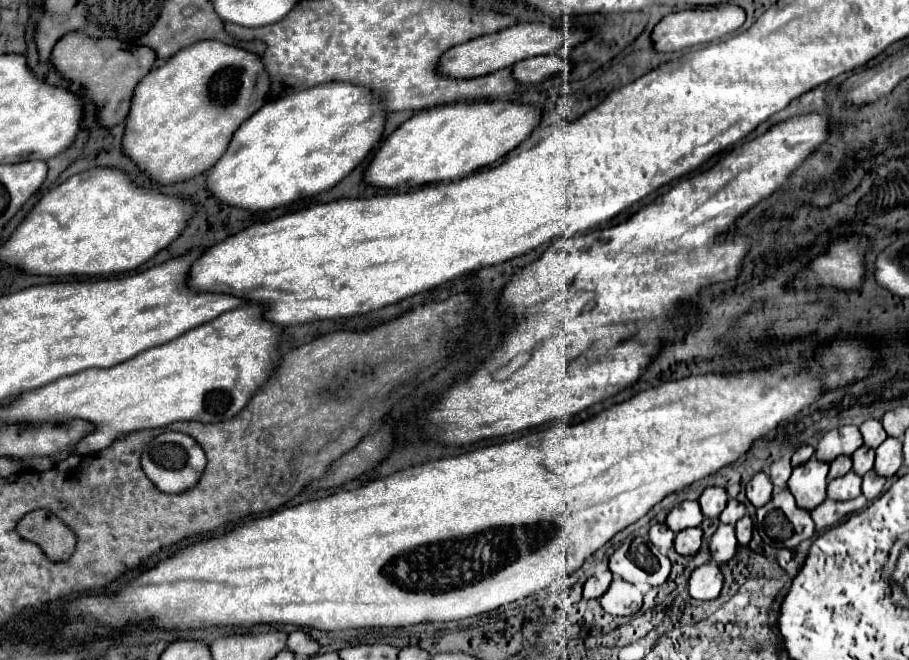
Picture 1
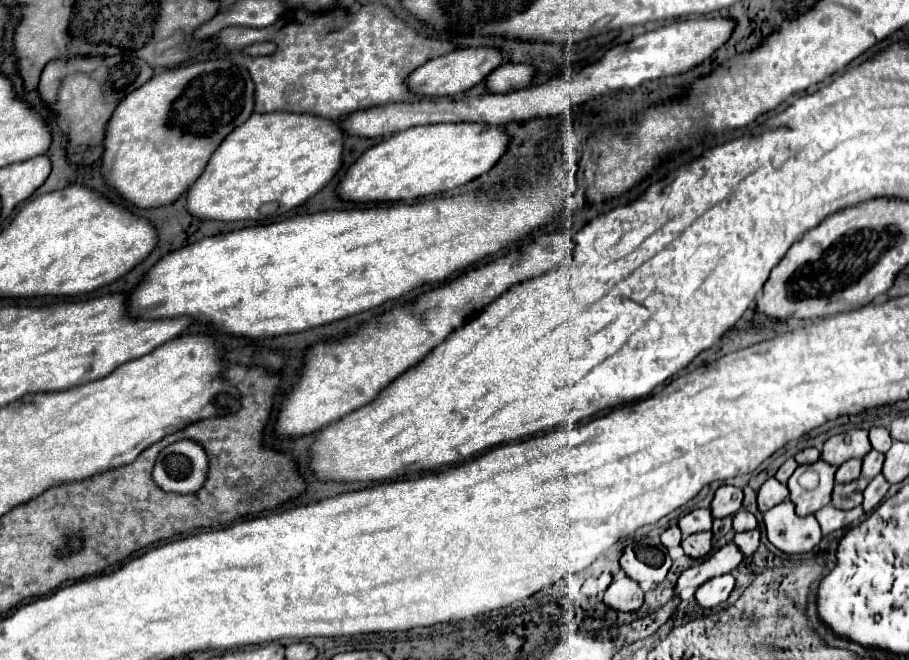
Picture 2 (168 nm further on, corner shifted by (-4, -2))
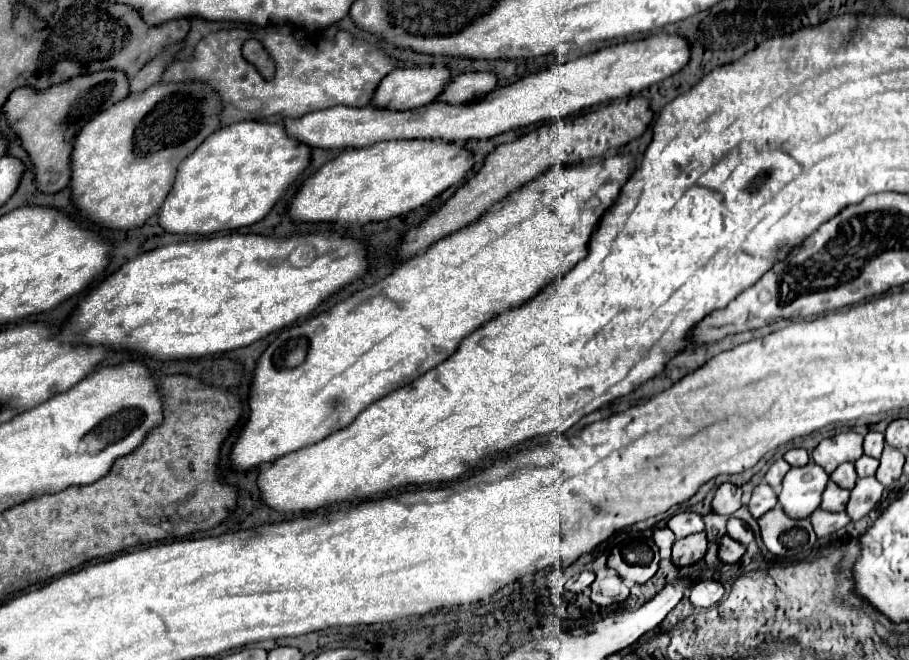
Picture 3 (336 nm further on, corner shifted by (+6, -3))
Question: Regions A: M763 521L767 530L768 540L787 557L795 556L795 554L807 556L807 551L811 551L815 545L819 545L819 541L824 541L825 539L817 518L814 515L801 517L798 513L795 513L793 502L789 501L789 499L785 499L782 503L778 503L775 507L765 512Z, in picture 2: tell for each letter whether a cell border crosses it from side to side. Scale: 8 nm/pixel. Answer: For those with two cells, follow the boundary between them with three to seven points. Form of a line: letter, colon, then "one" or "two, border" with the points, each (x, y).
A: one

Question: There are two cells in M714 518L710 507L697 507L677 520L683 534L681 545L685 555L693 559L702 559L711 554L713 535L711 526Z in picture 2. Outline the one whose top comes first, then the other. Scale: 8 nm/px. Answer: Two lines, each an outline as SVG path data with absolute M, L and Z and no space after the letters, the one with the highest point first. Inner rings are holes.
M699 506L694 511L690 511L686 515L684 514L676 523L683 534L682 537L686 538L689 535L693 535L693 533L712 531L713 520L710 507L706 509Z
M712 531L693 533L689 537L683 538L681 545L685 550L685 555L693 559L702 559L711 554L712 540L716 537Z

